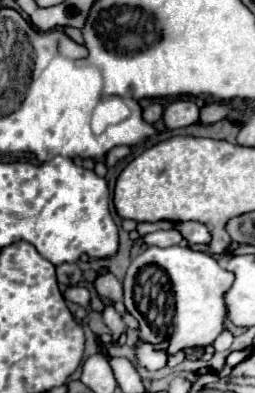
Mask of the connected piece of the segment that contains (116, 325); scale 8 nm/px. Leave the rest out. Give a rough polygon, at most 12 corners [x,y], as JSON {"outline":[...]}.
{"outline":[[114,304],[102,310],[104,324],[112,330],[112,340],[126,330]]}

